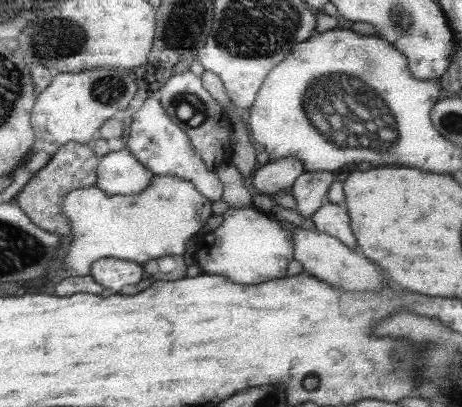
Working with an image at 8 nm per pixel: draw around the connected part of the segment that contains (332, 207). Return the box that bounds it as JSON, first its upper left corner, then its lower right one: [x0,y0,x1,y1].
[310,202,357,249]

